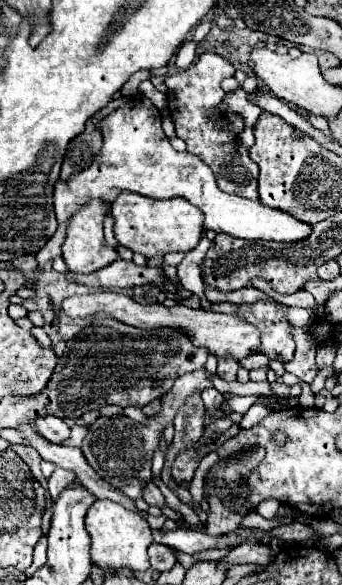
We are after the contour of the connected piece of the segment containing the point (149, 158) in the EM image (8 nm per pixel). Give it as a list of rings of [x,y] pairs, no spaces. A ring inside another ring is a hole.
[[[143,95],[129,99],[125,105],[109,113],[101,121],[103,147],[93,165],[81,173],[69,177],[69,181],[57,181],[53,193],[53,207],[57,223],[65,223],[77,207],[85,205],[89,199],[113,201],[121,191],[133,191],[153,199],[185,197],[205,215],[205,229],[217,233],[229,233],[241,239],[263,239],[263,241],[301,241],[309,235],[311,225],[293,219],[291,215],[265,207],[259,201],[251,201],[239,195],[223,193],[215,177],[197,155],[179,153],[171,147],[160,125],[159,109]]]

